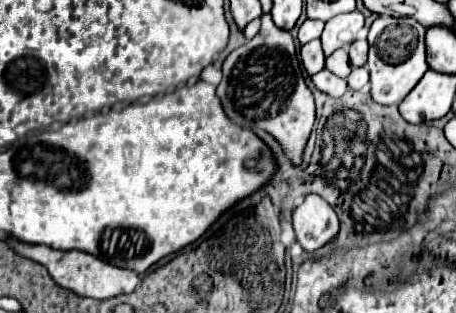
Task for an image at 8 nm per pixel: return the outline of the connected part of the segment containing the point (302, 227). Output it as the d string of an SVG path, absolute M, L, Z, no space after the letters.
M311 193L299 207L295 207L293 229L299 245L313 253L339 233L339 219L331 205L323 201L323 197Z

